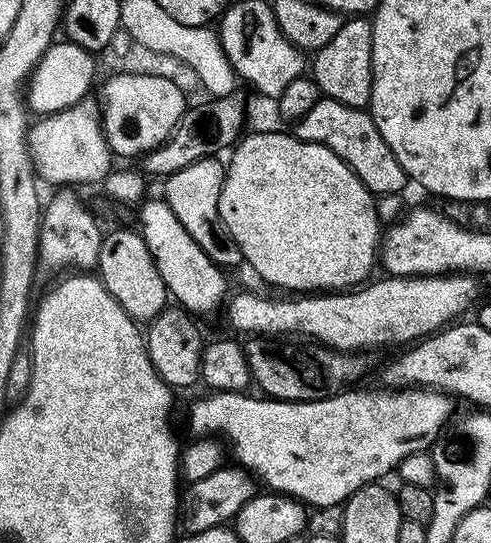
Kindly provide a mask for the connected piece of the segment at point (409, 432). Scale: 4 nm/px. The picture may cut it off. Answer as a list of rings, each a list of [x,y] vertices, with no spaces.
[[[345,389],[311,401],[276,401],[275,398],[251,397],[246,392],[213,391],[192,407],[191,429],[195,435],[226,433],[230,456],[232,453],[236,457],[232,458],[252,477],[262,484],[264,481],[268,490],[294,497],[315,509],[340,506],[361,487],[374,484],[390,470],[396,470],[401,459],[424,452],[444,432],[453,417],[452,398],[437,389],[353,390]]]

